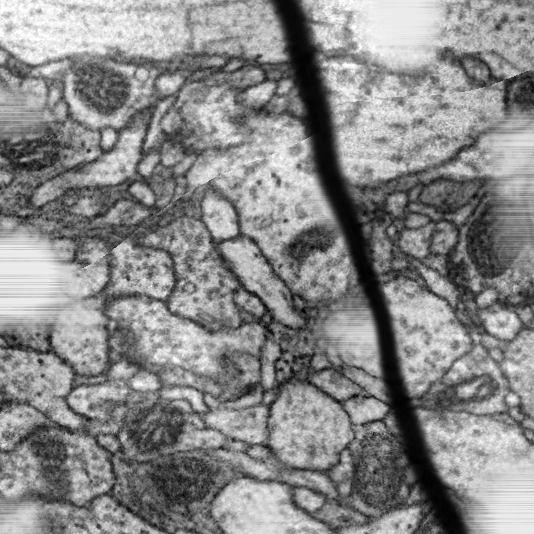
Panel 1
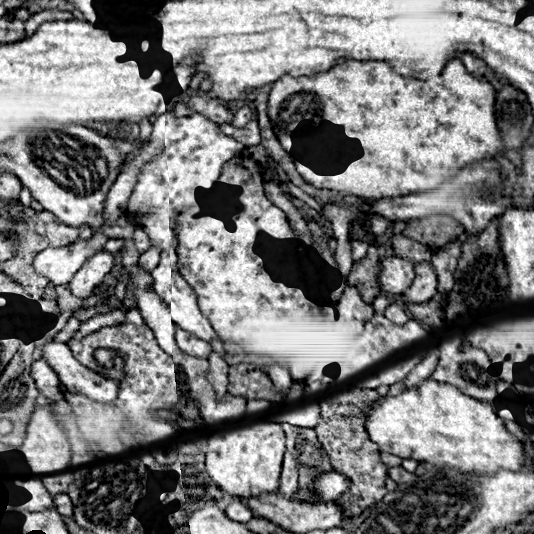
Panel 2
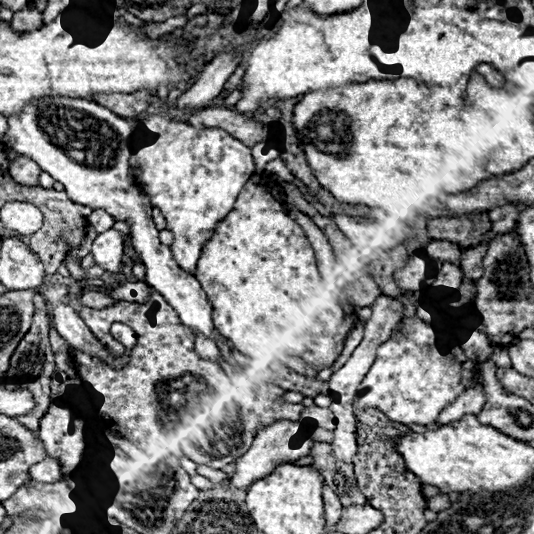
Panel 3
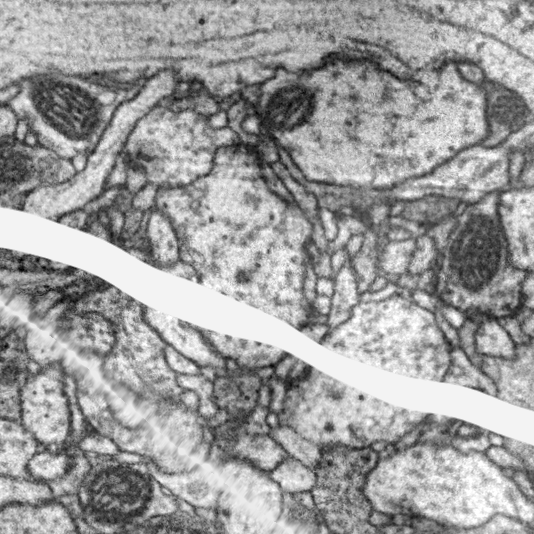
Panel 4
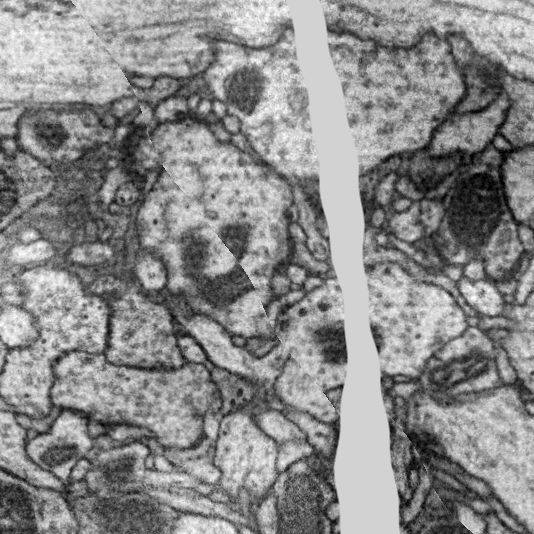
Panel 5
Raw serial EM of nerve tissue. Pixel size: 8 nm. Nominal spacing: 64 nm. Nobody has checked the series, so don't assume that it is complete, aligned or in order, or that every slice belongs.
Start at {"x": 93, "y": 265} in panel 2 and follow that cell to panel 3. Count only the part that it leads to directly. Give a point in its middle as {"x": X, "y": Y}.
{"x": 108, "y": 250}

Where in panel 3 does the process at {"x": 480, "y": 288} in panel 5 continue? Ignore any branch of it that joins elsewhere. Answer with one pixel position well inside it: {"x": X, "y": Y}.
{"x": 528, "y": 357}

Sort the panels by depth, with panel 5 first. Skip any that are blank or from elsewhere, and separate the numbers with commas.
5, 1, 4, 2, 3

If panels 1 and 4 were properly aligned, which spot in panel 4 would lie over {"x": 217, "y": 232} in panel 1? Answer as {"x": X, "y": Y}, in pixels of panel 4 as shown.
{"x": 161, "y": 262}

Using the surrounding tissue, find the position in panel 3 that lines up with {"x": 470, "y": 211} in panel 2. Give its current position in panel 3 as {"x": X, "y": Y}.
{"x": 501, "y": 206}

